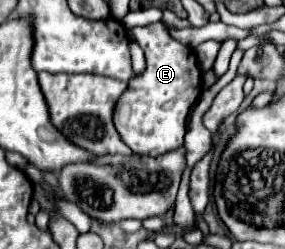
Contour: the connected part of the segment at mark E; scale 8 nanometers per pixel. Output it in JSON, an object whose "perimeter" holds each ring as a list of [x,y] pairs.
{"perimeter":[[[157,21],[145,27],[135,27],[133,35],[145,53],[145,71],[129,79],[125,93],[113,109],[113,125],[123,143],[137,155],[157,157],[183,145],[187,115],[201,95],[201,69],[191,47],[175,41],[167,25]]]}

